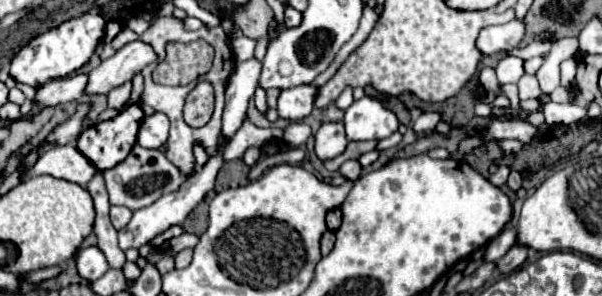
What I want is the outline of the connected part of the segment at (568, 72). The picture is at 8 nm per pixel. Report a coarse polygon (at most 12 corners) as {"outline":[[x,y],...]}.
{"outline":[[575,59],[561,63],[563,87],[573,87],[575,81]]}

